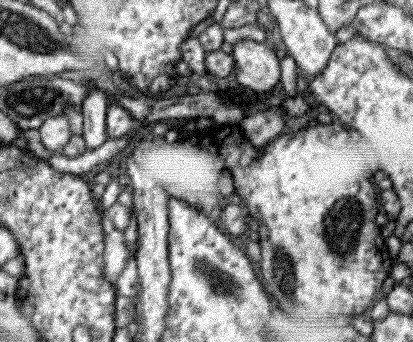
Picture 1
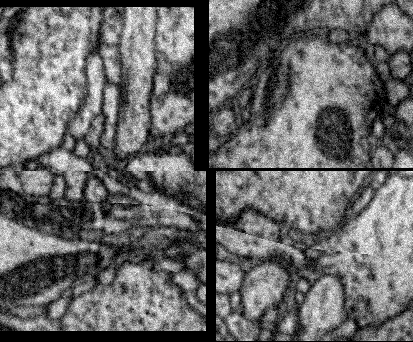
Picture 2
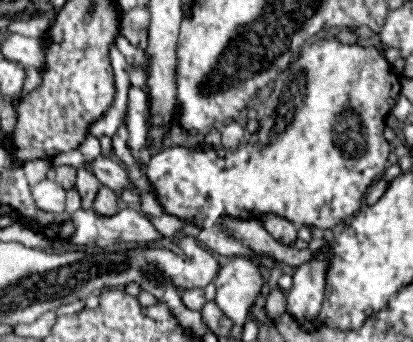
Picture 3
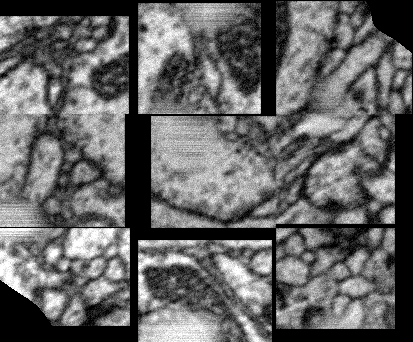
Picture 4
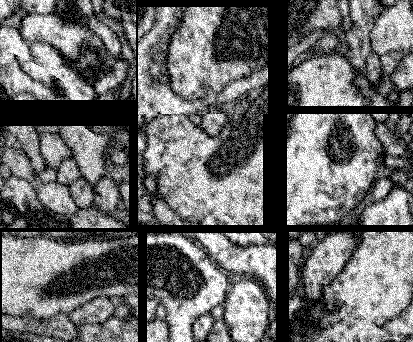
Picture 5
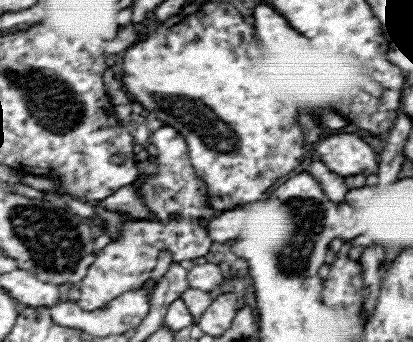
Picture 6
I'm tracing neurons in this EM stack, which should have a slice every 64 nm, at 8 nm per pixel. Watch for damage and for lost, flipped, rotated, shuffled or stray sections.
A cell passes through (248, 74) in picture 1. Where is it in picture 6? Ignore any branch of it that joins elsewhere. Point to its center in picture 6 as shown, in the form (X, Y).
(345, 153)

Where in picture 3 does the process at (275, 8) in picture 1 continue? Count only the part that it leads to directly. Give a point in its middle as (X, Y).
(304, 300)

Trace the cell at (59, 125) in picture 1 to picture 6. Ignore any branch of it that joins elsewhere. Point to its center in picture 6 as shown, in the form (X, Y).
(215, 320)

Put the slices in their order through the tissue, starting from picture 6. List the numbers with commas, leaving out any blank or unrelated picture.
6, 5, 4, 3, 2, 1

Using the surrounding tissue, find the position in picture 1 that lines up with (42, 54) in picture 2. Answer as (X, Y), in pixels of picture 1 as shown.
(58, 279)

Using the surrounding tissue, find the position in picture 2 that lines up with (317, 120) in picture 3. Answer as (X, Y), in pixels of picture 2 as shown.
(299, 126)

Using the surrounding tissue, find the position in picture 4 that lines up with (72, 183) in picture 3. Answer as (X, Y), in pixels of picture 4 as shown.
(281, 249)

